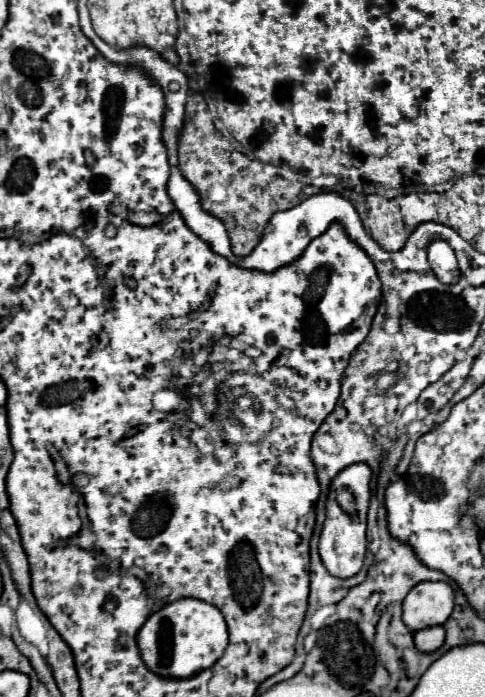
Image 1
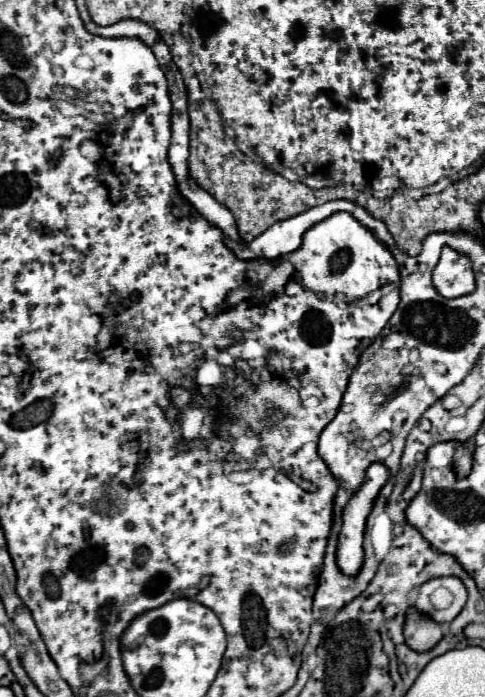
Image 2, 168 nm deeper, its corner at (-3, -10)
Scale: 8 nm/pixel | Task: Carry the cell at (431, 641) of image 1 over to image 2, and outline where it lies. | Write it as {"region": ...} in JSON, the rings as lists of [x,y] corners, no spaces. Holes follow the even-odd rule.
{"region":[[[411,606],[405,612],[403,636],[405,636],[405,644],[409,648],[413,648],[417,652],[427,652],[443,638],[443,630],[441,630],[439,622],[435,622],[427,614],[421,614],[415,606]]]}

